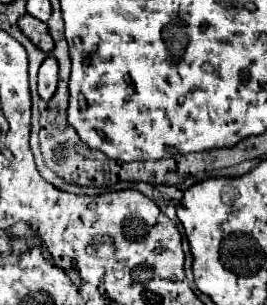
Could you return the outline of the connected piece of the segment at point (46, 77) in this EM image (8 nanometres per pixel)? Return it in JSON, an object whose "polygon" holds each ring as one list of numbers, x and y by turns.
{"polygon":[[46,57,38,71,38,95,48,101,56,91,58,81,58,63,54,57]]}

